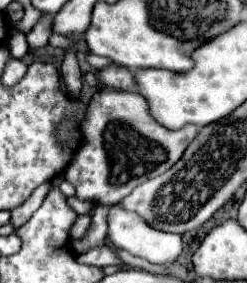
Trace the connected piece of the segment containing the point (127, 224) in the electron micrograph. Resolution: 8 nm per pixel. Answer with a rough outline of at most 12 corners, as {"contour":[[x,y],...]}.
{"contour":[[109,208],[109,240],[153,264],[181,254],[179,234],[147,226],[139,214]]}

